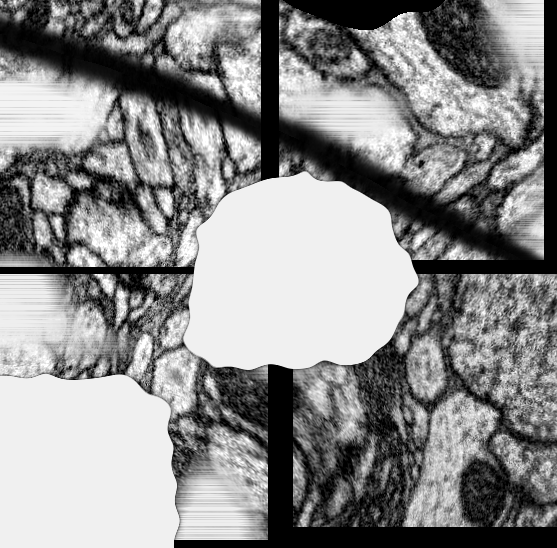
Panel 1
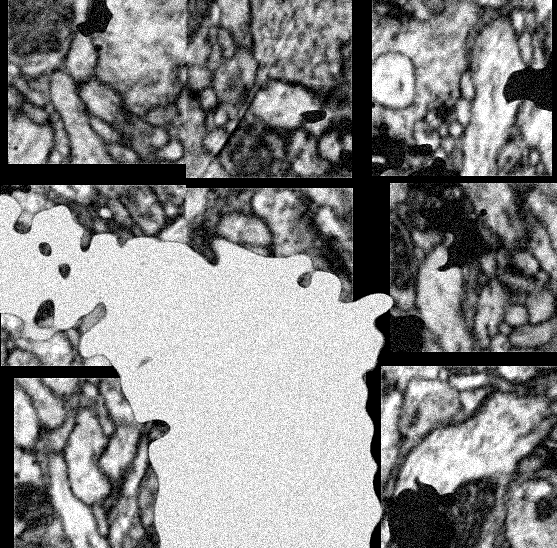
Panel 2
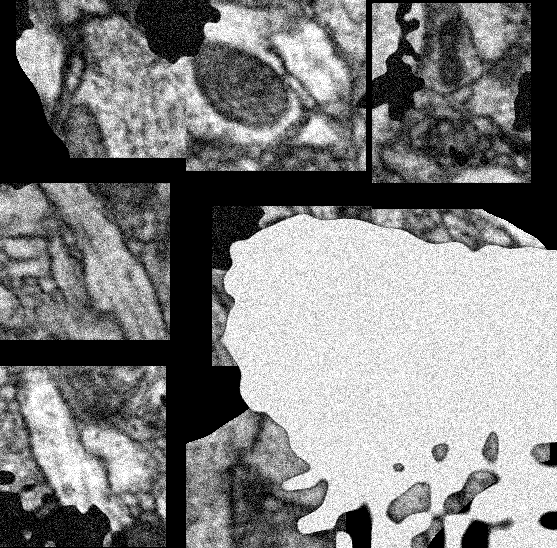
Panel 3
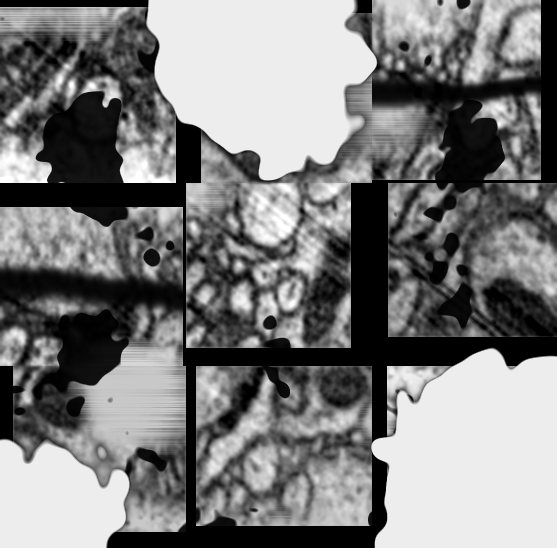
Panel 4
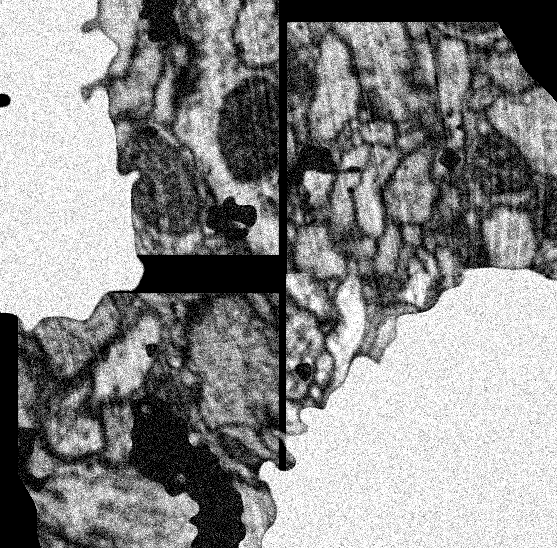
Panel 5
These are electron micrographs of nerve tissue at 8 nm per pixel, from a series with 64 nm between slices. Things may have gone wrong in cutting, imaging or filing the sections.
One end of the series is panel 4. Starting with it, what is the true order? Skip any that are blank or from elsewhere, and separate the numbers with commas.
4, 1, 2, 5, 3

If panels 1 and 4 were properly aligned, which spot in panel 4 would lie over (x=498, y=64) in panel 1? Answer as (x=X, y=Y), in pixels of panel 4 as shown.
(x=485, y=297)

